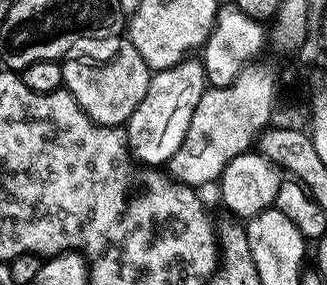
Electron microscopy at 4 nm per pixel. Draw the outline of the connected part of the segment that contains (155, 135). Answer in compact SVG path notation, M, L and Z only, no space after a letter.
M189 57L170 69L155 72L146 97L142 97L142 105L134 109L126 124L131 158L148 169L167 164L168 159L178 153L178 145L182 145L182 137L186 137L186 129L190 129L190 117L194 117L194 109L198 109L205 89L204 64L199 58Z

